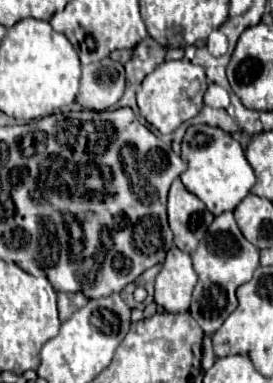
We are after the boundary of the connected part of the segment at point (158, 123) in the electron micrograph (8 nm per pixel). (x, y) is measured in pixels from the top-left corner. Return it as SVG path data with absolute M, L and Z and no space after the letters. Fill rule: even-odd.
M188 59L180 61L164 61L158 65L140 85L138 89L138 109L140 115L156 127L160 133L176 131L184 121L196 117L202 109L202 97L206 93L206 73L204 67L190 63Z

